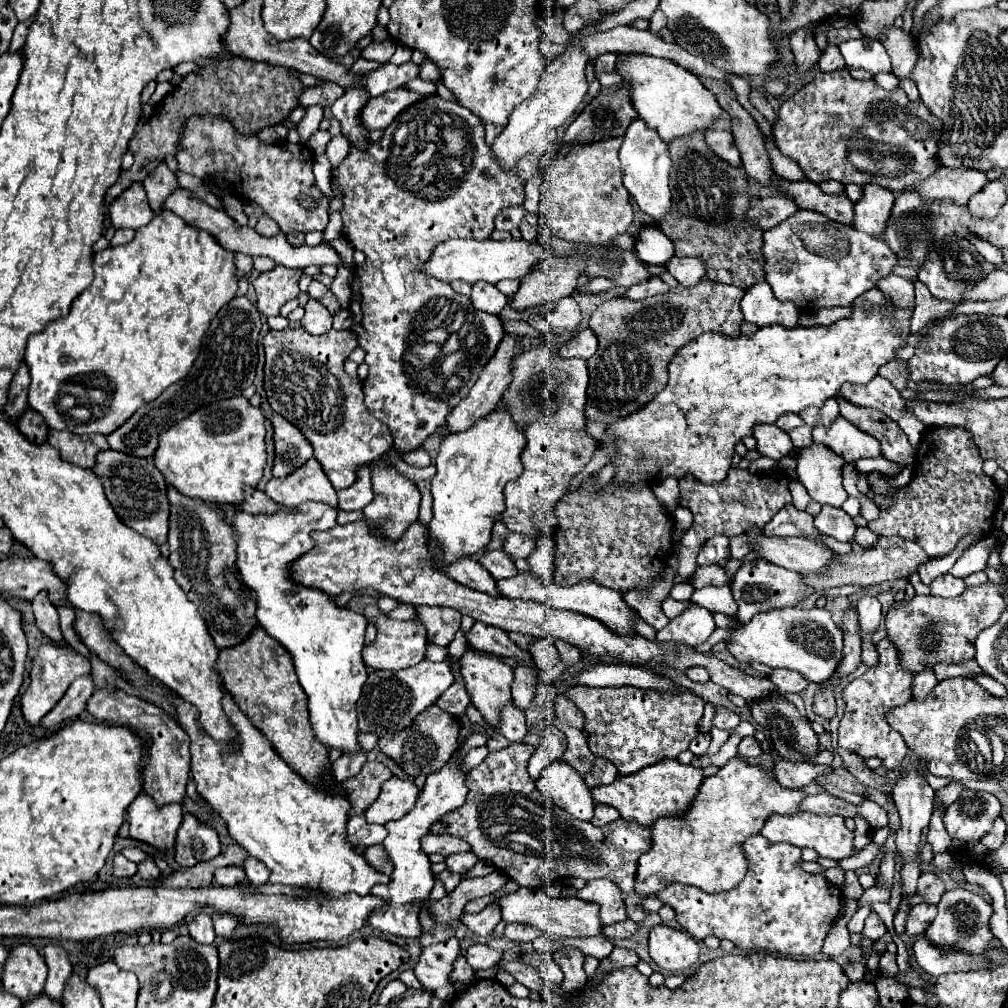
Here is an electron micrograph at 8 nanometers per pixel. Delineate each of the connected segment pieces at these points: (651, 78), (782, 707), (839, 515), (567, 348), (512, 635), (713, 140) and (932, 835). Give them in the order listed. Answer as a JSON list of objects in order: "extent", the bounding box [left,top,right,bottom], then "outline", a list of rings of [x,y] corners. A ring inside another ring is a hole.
[{"extent":[616,54,724,142],"outline":[[[628,54],[628,58],[618,64],[616,72],[630,82],[632,104],[638,110],[640,118],[666,142],[694,132],[706,132],[712,122],[716,122],[724,112],[716,96],[712,96],[712,92],[706,90],[694,74],[670,60]]]},{"extent":[750,698,822,762],"outline":[[[786,698],[780,700],[762,700],[760,704],[750,704],[752,710],[752,718],[756,720],[756,724],[770,734],[772,746],[774,750],[788,762],[808,762],[812,756],[816,756],[822,746],[818,742],[816,732],[812,730],[812,724],[808,718],[802,718],[800,712],[796,710],[796,706],[792,702],[788,702]]]},{"extent":[814,506,856,542],"outline":[[[822,506],[820,514],[814,518],[814,526],[826,534],[834,536],[840,542],[852,542],[856,524],[852,518],[842,510],[842,508],[832,508],[832,506]]]},{"extent":[558,328,598,360],"outline":[[[590,328],[576,332],[568,342],[564,342],[558,348],[558,354],[562,358],[584,358],[588,360],[598,348],[598,340]]]},{"extent":[506,632,534,652],"outline":[[[506,632],[506,636],[520,648],[520,650],[526,650],[528,652],[528,648],[534,644],[534,636],[528,636],[528,634],[520,634],[520,632]]]},{"extent":[706,128,740,166],"outline":[[[710,128],[706,132],[706,144],[716,156],[724,158],[728,164],[740,166],[740,154],[738,154],[738,148],[736,148],[734,138],[732,138],[730,132],[726,132],[726,130],[712,130]]]},{"extent":[926,810,952,854],"outline":[[[944,810],[934,812],[934,816],[932,816],[932,820],[930,820],[930,826],[928,826],[928,836],[926,836],[926,840],[928,840],[928,844],[932,846],[932,852],[934,852],[934,854],[946,852],[948,846],[950,846],[950,842],[952,842],[952,838],[950,838],[948,832],[944,830],[942,814],[944,814]]]}]

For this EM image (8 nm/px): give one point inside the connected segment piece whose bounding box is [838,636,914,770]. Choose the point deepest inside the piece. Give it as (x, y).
(863, 730)

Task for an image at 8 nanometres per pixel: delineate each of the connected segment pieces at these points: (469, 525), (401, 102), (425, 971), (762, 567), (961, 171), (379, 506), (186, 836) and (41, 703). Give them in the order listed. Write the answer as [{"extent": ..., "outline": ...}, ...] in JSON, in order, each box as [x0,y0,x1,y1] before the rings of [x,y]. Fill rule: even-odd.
[{"extent":[428,410,526,566],"outline":[[[494,410],[476,428],[458,432],[442,440],[436,456],[436,474],[432,478],[432,520],[428,538],[436,540],[442,552],[442,564],[450,566],[462,556],[472,556],[488,546],[496,516],[506,510],[504,486],[522,474],[520,452],[526,438],[504,410]]]},{"extent":[362,88,420,130],"outline":[[[398,88],[392,92],[386,92],[384,96],[370,98],[368,104],[362,108],[362,124],[368,130],[378,130],[378,128],[388,128],[392,120],[408,106],[420,102],[420,94],[408,90],[408,88]]]},{"extent":[414,938,460,1000],"outline":[[[448,938],[444,942],[426,946],[422,950],[422,956],[414,968],[416,978],[420,980],[424,990],[430,990],[434,996],[440,996],[442,1000],[454,996],[454,988],[448,980],[454,960],[460,956],[460,944],[456,938]]]},{"extent":[730,560,812,622],"outline":[[[768,560],[744,562],[738,568],[738,572],[734,574],[734,580],[732,580],[730,588],[732,588],[734,600],[738,604],[736,618],[740,622],[752,620],[752,616],[756,616],[758,612],[766,612],[766,610],[780,608],[780,606],[796,606],[796,604],[804,602],[812,594],[812,588],[804,584],[804,580],[802,580],[802,576],[798,572],[784,570],[784,568],[776,566],[776,564],[770,564]]]},{"extent":[916,166,988,204],"outline":[[[942,166],[940,170],[934,172],[934,176],[924,180],[922,184],[918,184],[916,190],[928,200],[948,198],[956,204],[966,204],[972,194],[976,194],[980,188],[984,188],[984,184],[988,184],[988,178],[986,178],[986,174],[982,174],[978,170]]]},{"extent":[364,466,422,540],"outline":[[[374,466],[370,476],[372,476],[372,490],[376,496],[364,508],[364,516],[370,524],[378,526],[378,530],[384,538],[398,540],[402,536],[402,532],[406,532],[408,524],[418,520],[418,508],[420,508],[420,498],[422,498],[418,492],[418,486],[412,480],[408,480],[406,476],[402,476],[396,468]]]},{"extent":[176,814,220,868],"outline":[[[186,814],[176,834],[176,862],[182,868],[196,866],[220,854],[220,840],[214,828],[202,824],[194,814]]]},{"extent":[22,644,90,726],"outline":[[[44,644],[44,646],[40,646],[38,654],[32,660],[30,686],[22,694],[24,720],[30,726],[36,726],[56,706],[56,702],[66,694],[72,680],[78,676],[88,676],[88,674],[90,674],[90,662],[82,654],[78,654],[72,646],[68,646],[68,644],[60,644],[60,646]]]}]

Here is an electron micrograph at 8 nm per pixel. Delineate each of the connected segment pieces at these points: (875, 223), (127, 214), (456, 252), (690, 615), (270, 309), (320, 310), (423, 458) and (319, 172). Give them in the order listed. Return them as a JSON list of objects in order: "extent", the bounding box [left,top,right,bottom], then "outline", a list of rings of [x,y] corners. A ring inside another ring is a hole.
[{"extent":[854,184,894,238],"outline":[[[864,184],[860,200],[854,204],[854,228],[880,238],[892,204],[894,194],[890,190],[878,184]]]},{"extent":[110,184,154,230],"outline":[[[132,184],[110,206],[110,220],[116,230],[118,228],[138,230],[146,226],[152,218],[154,218],[154,212],[148,206],[148,198],[142,184]]]},{"extent":[424,240,548,284],"outline":[[[448,240],[444,244],[440,244],[436,248],[436,252],[432,254],[432,258],[428,260],[428,264],[424,264],[424,272],[428,272],[430,276],[436,276],[444,282],[452,282],[452,280],[464,280],[468,284],[474,282],[488,282],[488,284],[496,284],[500,280],[512,280],[512,278],[522,278],[526,276],[538,262],[546,260],[548,252],[538,244],[538,242],[526,242],[526,240],[502,240],[502,242],[494,242],[494,240]]]},{"extent":[656,604,716,646],"outline":[[[692,604],[680,616],[670,620],[670,624],[656,634],[656,640],[698,646],[706,642],[714,630],[716,630],[716,624],[712,614],[706,608]]]},{"extent":[254,264,302,316],"outline":[[[280,264],[268,272],[262,272],[254,280],[254,288],[258,294],[258,310],[264,316],[278,316],[280,308],[300,294],[298,290],[300,276],[302,276],[300,268],[292,270]]]},{"extent":[302,298,332,336],"outline":[[[310,298],[306,304],[306,314],[302,318],[302,328],[314,336],[320,336],[332,328],[332,316],[318,300]]]},{"extent":[402,448,428,466],"outline":[[[422,448],[412,450],[412,452],[404,454],[404,456],[402,456],[402,460],[404,460],[404,462],[408,462],[410,466],[428,466],[428,454],[426,454]]]},{"extent":[314,154,334,200],"outline":[[[322,154],[322,156],[316,158],[316,162],[314,162],[314,177],[316,186],[318,186],[324,194],[328,194],[330,200],[332,200],[334,194],[332,194],[332,190],[330,190],[330,162],[328,162],[326,154]]]}]

